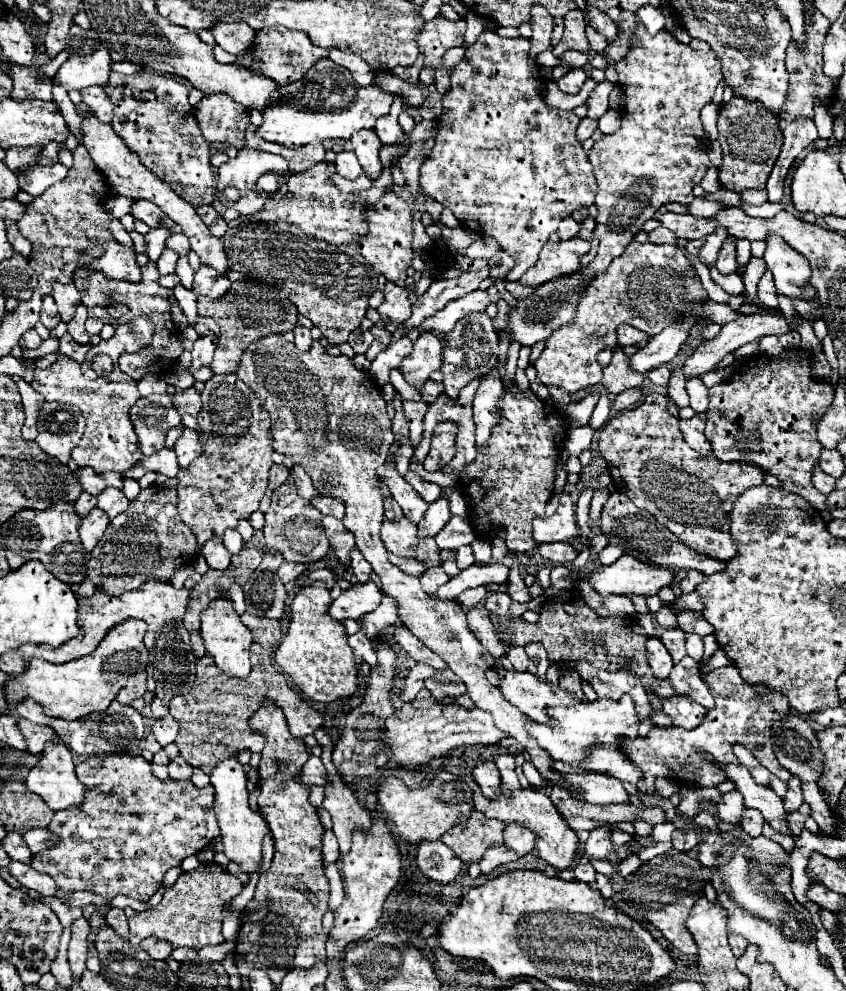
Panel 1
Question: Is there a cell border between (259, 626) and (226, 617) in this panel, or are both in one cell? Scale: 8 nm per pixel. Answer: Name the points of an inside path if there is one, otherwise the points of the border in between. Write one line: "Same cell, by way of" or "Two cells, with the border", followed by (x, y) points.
Two cells, with the border (243, 679), (251, 671), (250, 648), (253, 635), (250, 629), (242, 623), (241, 616)

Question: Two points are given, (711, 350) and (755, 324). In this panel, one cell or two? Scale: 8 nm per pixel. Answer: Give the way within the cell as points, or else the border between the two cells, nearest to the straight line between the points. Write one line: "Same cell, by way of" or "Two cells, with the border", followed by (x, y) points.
Same cell, by way of (738, 331)

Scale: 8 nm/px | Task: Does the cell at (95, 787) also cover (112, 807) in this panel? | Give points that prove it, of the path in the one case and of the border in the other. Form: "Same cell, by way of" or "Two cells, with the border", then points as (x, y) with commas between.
Same cell, by way of (97, 802)

